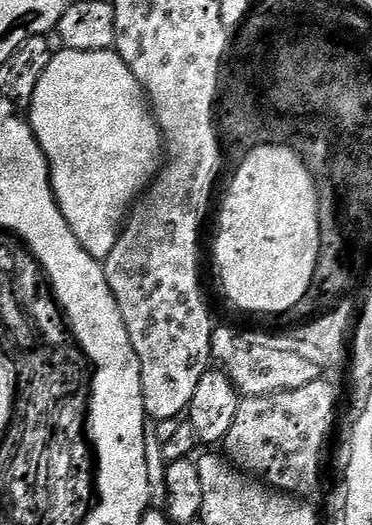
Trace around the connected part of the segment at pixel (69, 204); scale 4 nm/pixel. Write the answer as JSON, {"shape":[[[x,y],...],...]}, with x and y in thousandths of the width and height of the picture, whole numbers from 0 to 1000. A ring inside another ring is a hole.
{"shape":[[[159,93],[140,103],[132,131],[121,131],[110,154],[99,154],[78,232],[126,301],[137,358],[196,451],[207,451],[218,474],[228,474],[239,490],[282,497],[304,467],[315,467],[344,396],[406,354],[444,295],[427,238],[390,187],[384,164],[306,95]]]}

